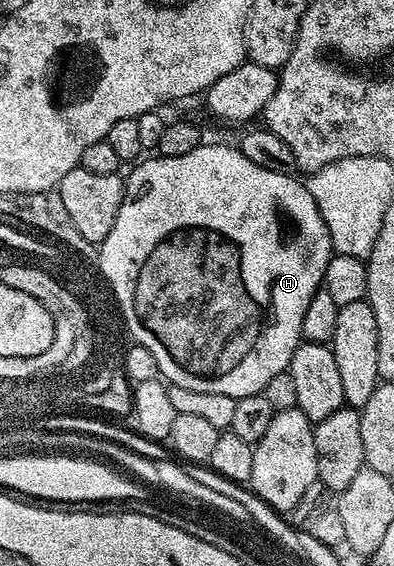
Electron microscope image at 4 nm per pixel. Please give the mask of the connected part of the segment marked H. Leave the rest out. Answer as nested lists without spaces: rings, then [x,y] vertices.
[[[203,143],[196,147],[196,151],[188,151],[188,155],[150,155],[139,160],[131,169],[134,170],[130,177],[125,178],[126,194],[120,203],[116,223],[112,223],[112,231],[108,231],[102,240],[97,256],[98,267],[102,269],[117,301],[125,332],[134,336],[131,337],[133,344],[148,347],[148,351],[156,358],[159,374],[171,385],[188,387],[188,391],[232,395],[235,399],[261,393],[274,376],[289,370],[292,355],[303,344],[304,311],[308,311],[312,295],[323,288],[324,271],[330,262],[332,250],[328,227],[320,215],[320,207],[316,207],[316,199],[312,199],[301,180],[297,181],[297,176],[268,171],[268,167],[252,163],[252,159],[248,159],[241,148],[234,146],[233,149],[230,145]]]

